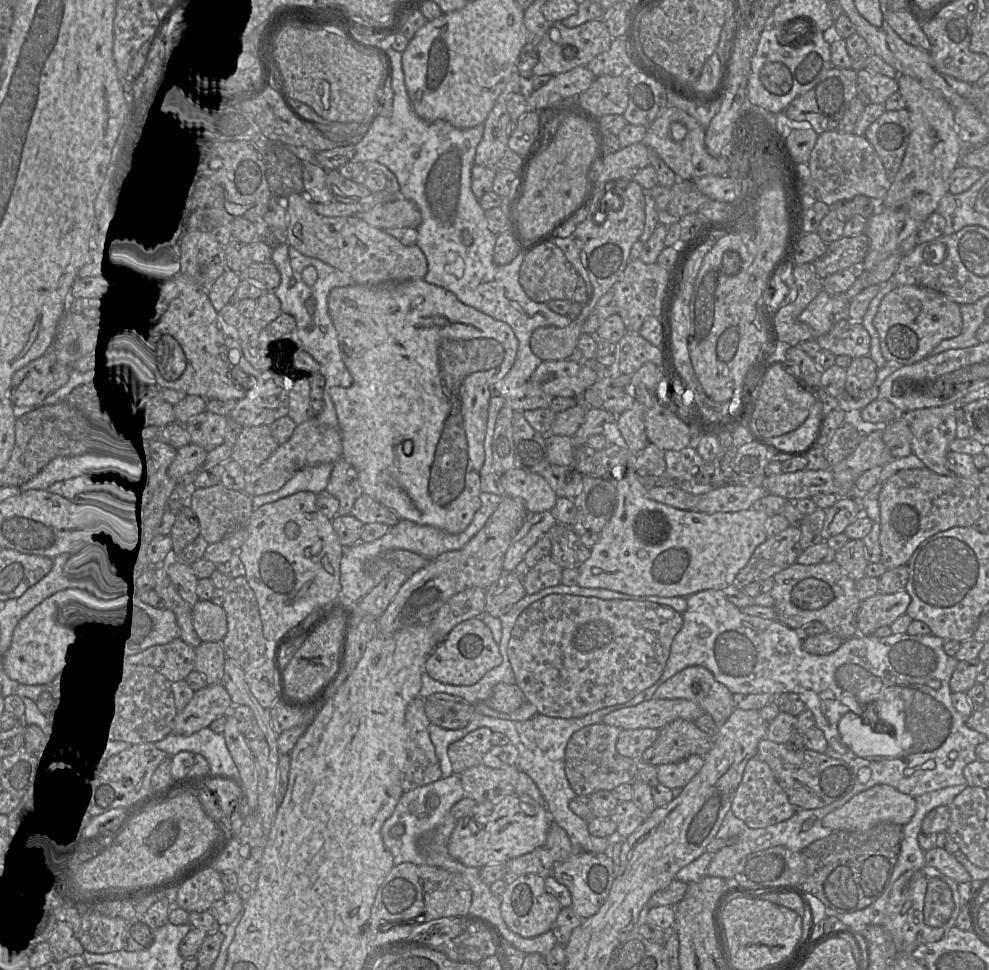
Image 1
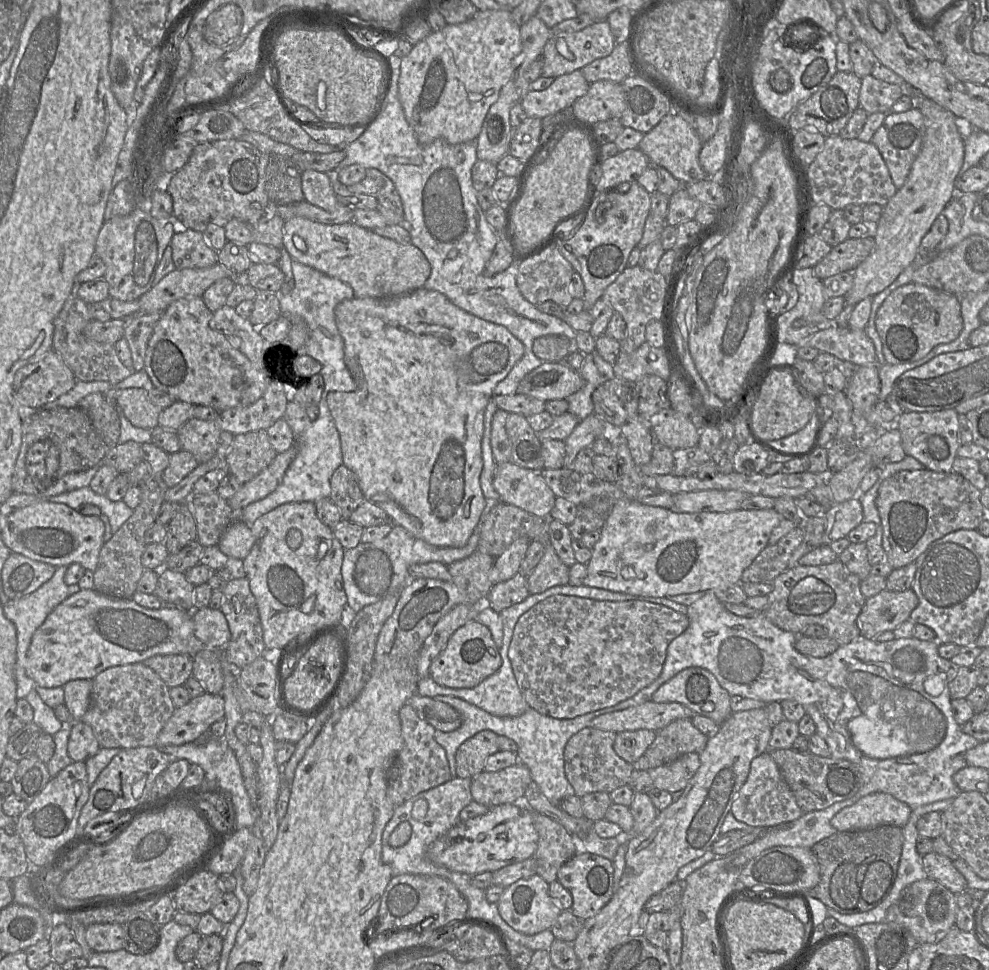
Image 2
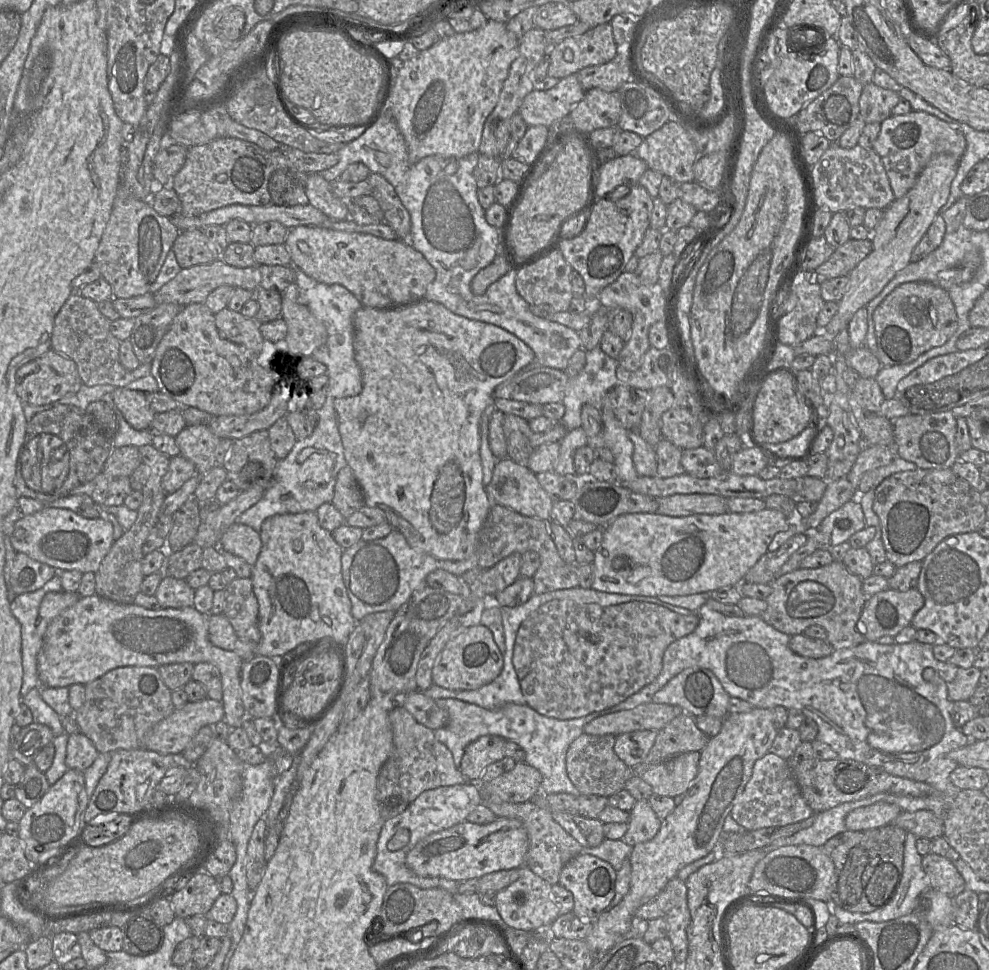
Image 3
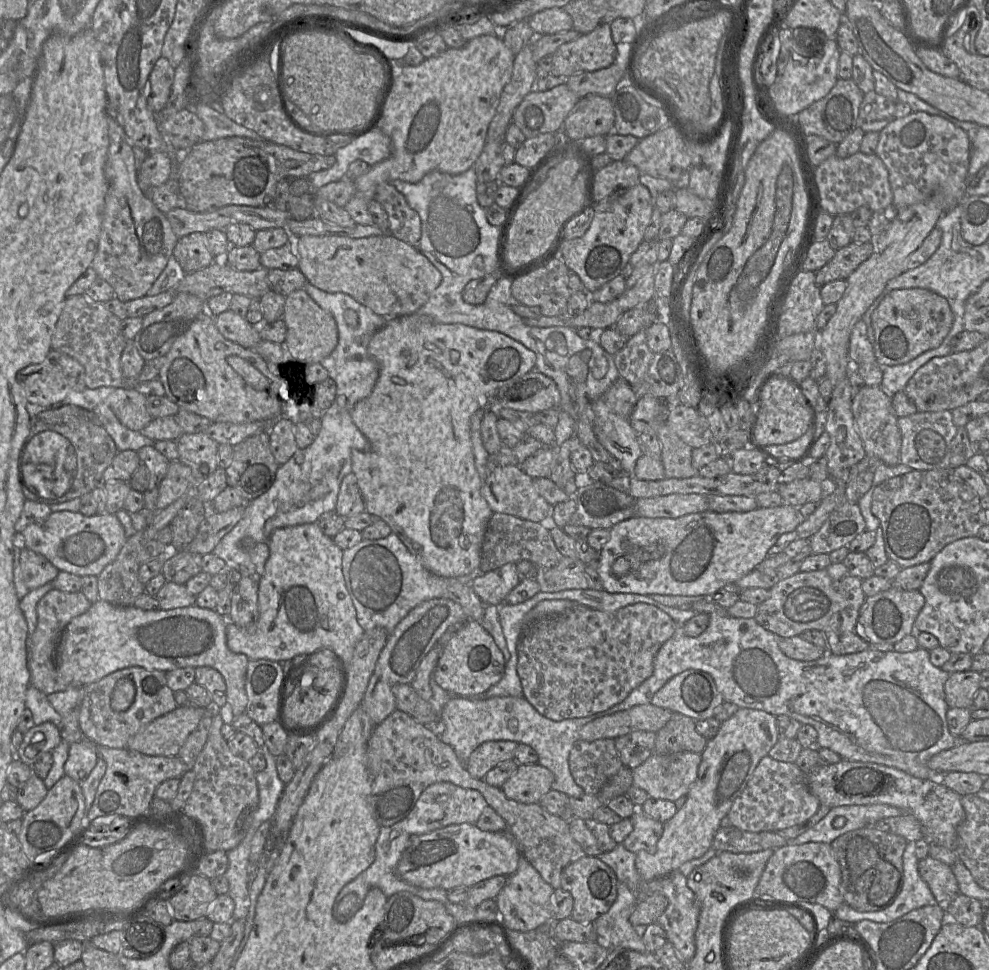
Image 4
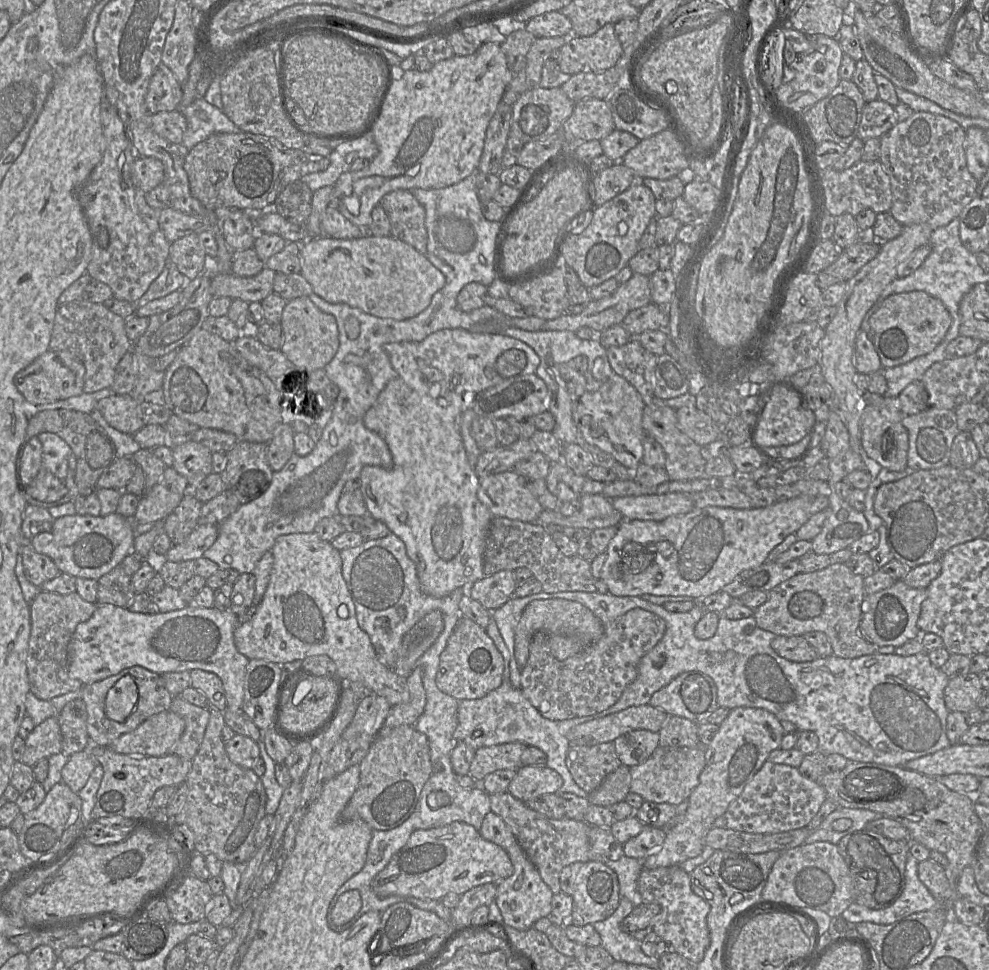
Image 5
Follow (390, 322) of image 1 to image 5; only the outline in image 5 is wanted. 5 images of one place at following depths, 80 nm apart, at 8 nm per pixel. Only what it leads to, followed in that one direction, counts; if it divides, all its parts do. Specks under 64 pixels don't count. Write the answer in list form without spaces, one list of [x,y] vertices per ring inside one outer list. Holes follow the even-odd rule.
[[[462,328],[436,331],[420,342],[388,343],[384,350],[396,376],[365,413],[363,423],[386,442],[393,465],[389,469],[364,466],[358,481],[367,514],[383,522],[405,544],[407,556],[415,564],[421,591],[434,598],[443,598],[485,577],[485,538],[493,518],[477,497],[481,479],[466,455],[460,433],[461,414],[468,400],[479,392],[536,373],[540,358],[530,346],[504,334],[474,333]]]

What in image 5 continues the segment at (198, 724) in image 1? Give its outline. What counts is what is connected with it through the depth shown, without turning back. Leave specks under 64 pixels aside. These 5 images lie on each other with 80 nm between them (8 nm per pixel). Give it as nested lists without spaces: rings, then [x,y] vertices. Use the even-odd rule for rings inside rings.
[[[167,710],[153,715],[135,730],[115,739],[109,747],[131,756],[164,756],[174,748],[185,730],[185,721]]]

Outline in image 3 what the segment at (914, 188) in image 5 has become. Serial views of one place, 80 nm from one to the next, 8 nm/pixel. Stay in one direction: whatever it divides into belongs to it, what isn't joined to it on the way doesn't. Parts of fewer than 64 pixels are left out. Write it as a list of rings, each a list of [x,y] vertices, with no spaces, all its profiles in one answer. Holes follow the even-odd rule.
[[[924,111],[890,116],[882,121],[873,145],[873,150],[881,158],[895,199],[903,197],[913,187],[920,172],[935,155],[945,153],[960,160],[965,149],[966,138],[962,131]]]

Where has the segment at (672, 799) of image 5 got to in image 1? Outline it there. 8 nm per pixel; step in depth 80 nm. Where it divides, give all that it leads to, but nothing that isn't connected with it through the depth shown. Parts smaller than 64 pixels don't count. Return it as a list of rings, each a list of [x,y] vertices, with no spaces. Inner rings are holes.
[[[690,755],[675,763],[657,766],[658,781],[670,788],[683,788],[700,771],[704,765],[704,757]]]

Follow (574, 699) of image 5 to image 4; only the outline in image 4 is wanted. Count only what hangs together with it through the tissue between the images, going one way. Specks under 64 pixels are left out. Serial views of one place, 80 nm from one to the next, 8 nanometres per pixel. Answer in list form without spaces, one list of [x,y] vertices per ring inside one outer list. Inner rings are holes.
[[[637,603],[612,612],[602,612],[582,605],[573,605],[559,615],[547,616],[526,626],[520,638],[517,655],[517,674],[521,682],[523,697],[544,717],[553,721],[583,718],[607,710],[621,703],[635,688],[648,679],[654,670],[654,659],[661,646],[678,631],[677,624],[659,608]]]

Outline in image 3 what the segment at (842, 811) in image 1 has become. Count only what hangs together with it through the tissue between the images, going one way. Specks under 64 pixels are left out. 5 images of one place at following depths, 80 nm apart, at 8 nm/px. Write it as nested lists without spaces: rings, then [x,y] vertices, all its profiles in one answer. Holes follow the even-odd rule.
[[[876,803],[851,811],[845,818],[848,831],[866,831],[886,826],[903,811],[894,804]]]

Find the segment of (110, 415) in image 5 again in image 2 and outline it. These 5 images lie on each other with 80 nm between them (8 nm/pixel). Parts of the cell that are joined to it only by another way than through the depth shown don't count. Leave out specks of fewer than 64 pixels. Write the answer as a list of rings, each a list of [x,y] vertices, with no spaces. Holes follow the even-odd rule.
[[[124,388],[118,391],[116,400],[133,426],[149,430],[158,426],[158,417],[163,409],[151,402],[145,389]]]

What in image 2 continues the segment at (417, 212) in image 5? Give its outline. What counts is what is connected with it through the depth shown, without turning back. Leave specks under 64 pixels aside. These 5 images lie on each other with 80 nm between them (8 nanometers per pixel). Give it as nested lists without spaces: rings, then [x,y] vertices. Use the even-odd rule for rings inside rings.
[[[374,168],[366,169],[366,176],[383,182],[383,186],[376,194],[376,198],[379,204],[378,209],[385,216],[389,225],[404,224],[404,208],[400,195],[392,180]]]

